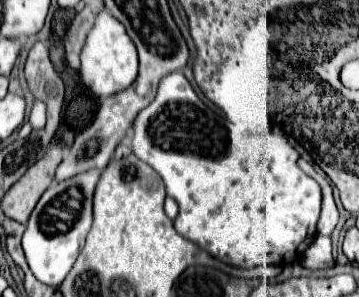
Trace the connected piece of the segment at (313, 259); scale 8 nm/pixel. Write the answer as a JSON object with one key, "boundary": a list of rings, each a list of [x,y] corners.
{"boundary":[[[327,237],[315,239],[313,245],[309,245],[307,253],[303,253],[301,263],[307,269],[325,269],[325,267],[335,265],[333,255],[331,255],[331,241]]]}

